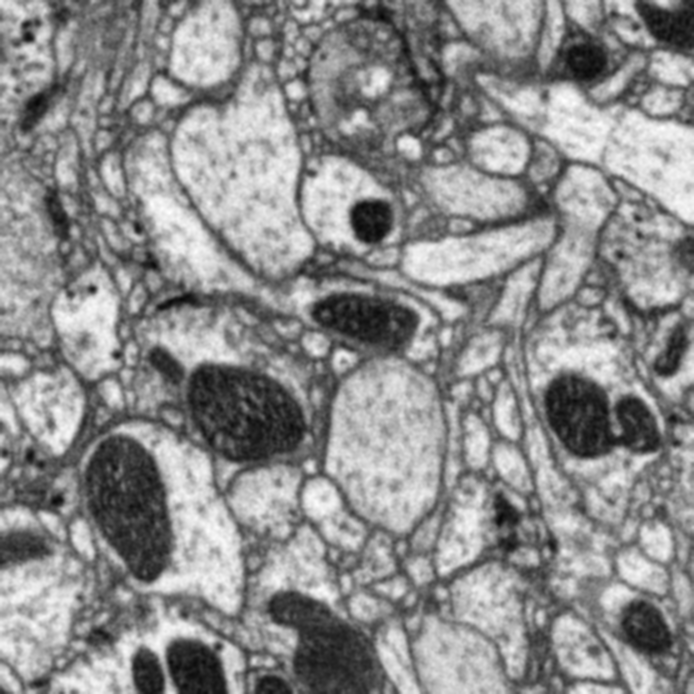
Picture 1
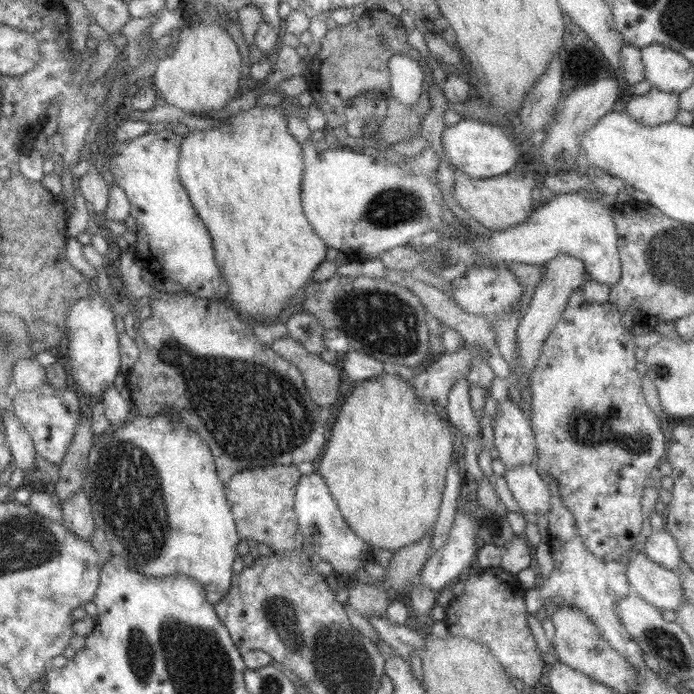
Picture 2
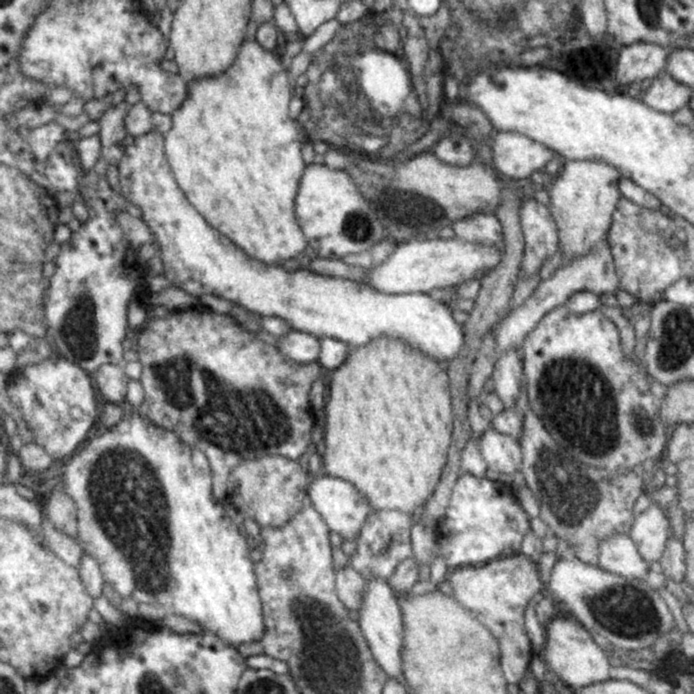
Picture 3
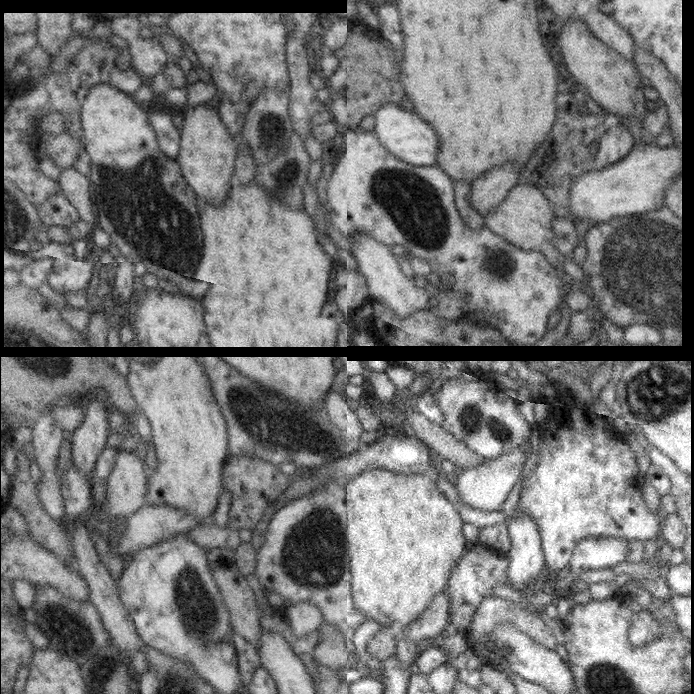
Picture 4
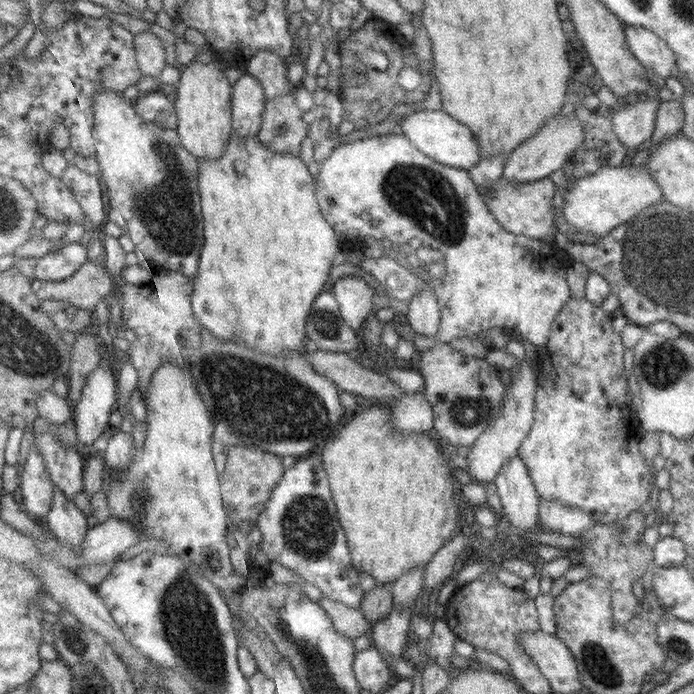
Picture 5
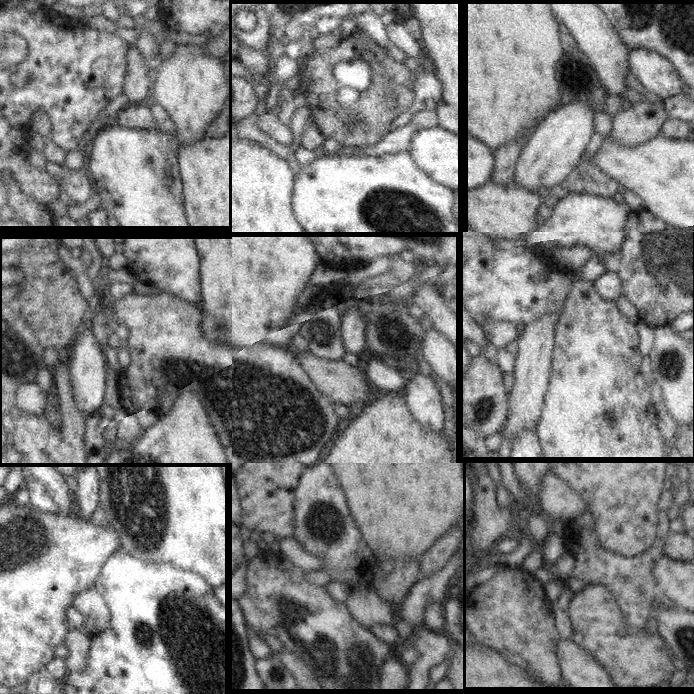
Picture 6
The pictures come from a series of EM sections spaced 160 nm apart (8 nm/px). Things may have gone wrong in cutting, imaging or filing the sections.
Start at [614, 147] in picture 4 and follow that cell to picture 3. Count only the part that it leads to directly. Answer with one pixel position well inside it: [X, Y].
[666, 96]

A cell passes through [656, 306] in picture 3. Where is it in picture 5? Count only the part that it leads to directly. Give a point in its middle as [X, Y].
[681, 395]

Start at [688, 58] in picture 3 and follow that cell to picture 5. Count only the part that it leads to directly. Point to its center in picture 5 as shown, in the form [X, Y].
[653, 55]

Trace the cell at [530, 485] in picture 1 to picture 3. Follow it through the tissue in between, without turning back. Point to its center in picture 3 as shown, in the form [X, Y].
[502, 454]

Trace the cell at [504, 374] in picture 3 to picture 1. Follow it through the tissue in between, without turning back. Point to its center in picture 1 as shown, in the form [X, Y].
[506, 418]

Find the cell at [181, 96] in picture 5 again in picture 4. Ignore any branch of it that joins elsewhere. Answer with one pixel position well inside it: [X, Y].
[207, 158]

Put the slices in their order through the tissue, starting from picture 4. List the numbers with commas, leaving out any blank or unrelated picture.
4, 5, 6, 2, 1, 3

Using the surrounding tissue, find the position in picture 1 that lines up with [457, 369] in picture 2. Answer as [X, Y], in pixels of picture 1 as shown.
[457, 369]

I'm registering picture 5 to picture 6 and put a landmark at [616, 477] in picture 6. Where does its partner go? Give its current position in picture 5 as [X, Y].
[599, 479]

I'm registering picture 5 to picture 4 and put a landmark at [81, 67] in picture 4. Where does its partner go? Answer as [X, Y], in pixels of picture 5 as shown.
[84, 49]

